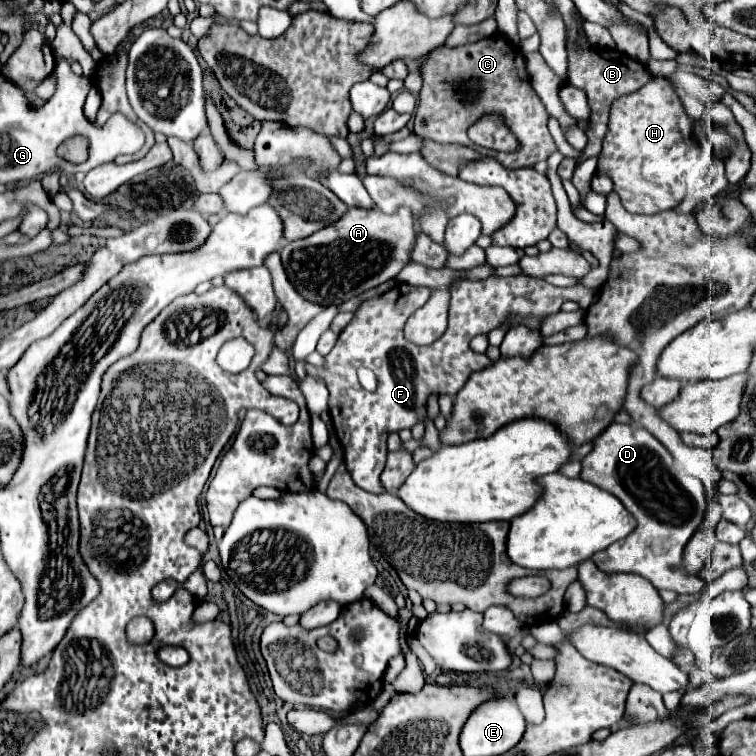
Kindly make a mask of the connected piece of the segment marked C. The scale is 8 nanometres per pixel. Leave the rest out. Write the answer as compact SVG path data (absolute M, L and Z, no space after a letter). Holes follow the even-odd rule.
M494 33L482 41L460 47L438 47L424 57L420 75L424 85L414 117L416 135L436 143L458 143L472 147L482 155L496 157L508 169L532 167L556 151L554 139L548 131L550 115L530 85L526 57L504 35ZM484 115L500 115L506 121L506 127L518 139L518 151L488 151L468 139L470 125L474 125Z

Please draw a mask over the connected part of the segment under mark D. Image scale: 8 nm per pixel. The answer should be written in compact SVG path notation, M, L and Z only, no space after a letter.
M612 423L602 435L594 439L594 449L582 457L582 475L580 479L586 479L612 495L616 495L624 507L636 517L638 527L634 533L630 533L626 539L616 541L602 553L594 553L594 563L606 571L606 573L636 573L648 579L656 589L672 589L678 595L680 593L702 593L702 589L708 585L708 581L702 581L702 577L688 577L682 571L682 551L688 543L688 539L694 535L694 531L700 527L700 523L706 517L708 509L708 495L706 487L702 485L700 479L682 473L670 451L656 439L652 437L644 427L636 429L636 425L622 425L622 423Z

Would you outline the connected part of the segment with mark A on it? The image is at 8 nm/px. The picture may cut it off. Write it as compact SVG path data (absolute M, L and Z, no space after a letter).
M352 207L334 225L328 225L306 239L288 243L280 255L290 283L302 297L320 305L332 305L344 303L394 279L410 263L416 237L418 233L410 209L398 209L398 213L384 215L376 207Z

